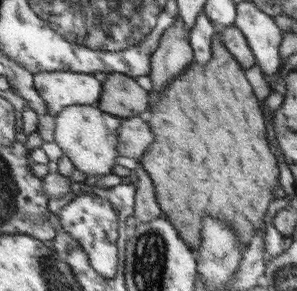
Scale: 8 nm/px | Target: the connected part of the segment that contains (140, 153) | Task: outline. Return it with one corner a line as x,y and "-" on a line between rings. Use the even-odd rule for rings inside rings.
135,116
121,122
120,139
117,149
121,150
121,156
143,160
144,154
155,143
155,134
149,122

